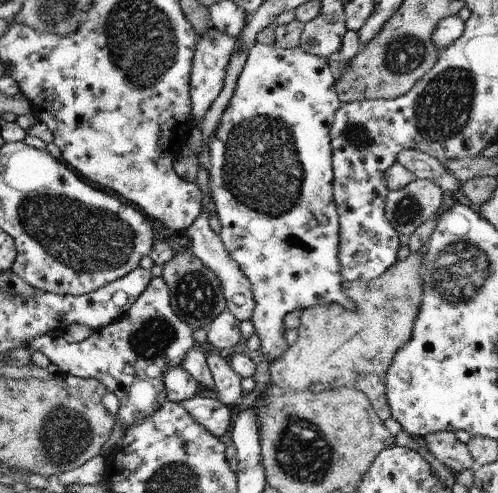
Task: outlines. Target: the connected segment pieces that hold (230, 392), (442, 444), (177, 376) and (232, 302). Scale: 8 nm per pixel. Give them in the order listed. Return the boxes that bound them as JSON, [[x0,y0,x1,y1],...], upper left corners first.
[[205,349,243,410],[424,431,476,473],[163,365,205,404],[187,198,255,320]]

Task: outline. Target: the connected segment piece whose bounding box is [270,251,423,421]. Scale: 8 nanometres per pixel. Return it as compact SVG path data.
M422 251L411 253L406 260L397 263L384 272L383 276L372 281L345 282L348 298L357 304L357 310L351 312L339 303L317 305L302 312L302 324L298 328L298 339L292 346L270 364L271 382L282 389L302 391L313 382L321 382L330 387L350 387L367 394L381 419L392 417L391 406L387 400L387 376L395 356L411 341L414 335L415 321L422 306L422 280L419 269L423 266Z

